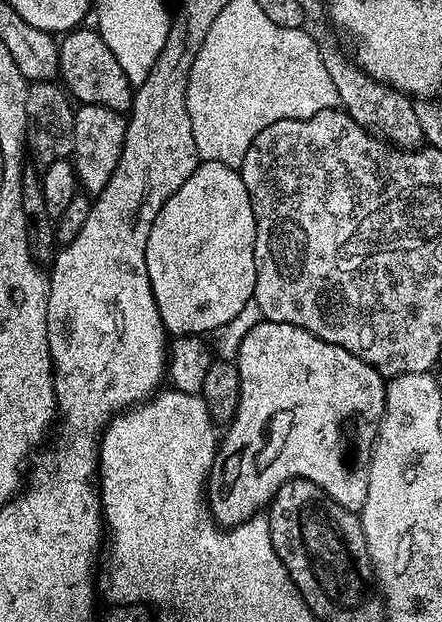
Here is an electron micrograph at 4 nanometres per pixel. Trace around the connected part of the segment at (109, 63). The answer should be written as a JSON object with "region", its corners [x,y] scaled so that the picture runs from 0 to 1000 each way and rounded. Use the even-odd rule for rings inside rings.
{"region":[[[172,45],[140,56],[133,68],[131,124],[140,137],[172,166],[192,170],[219,167],[271,180],[294,178],[301,137],[292,124],[283,122],[281,111],[265,103],[262,92],[238,71],[224,50],[215,45],[188,47]]]}

